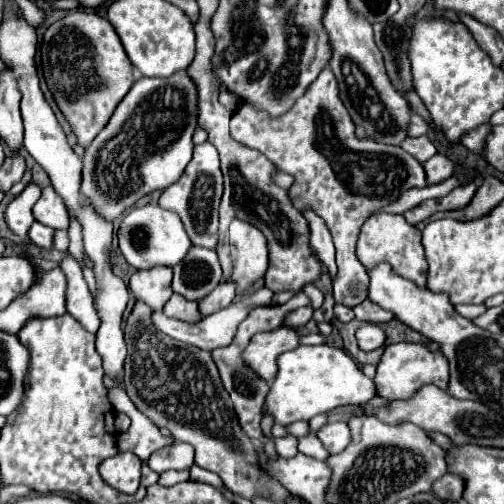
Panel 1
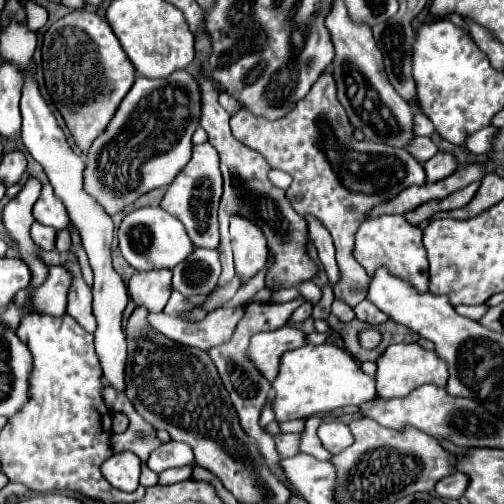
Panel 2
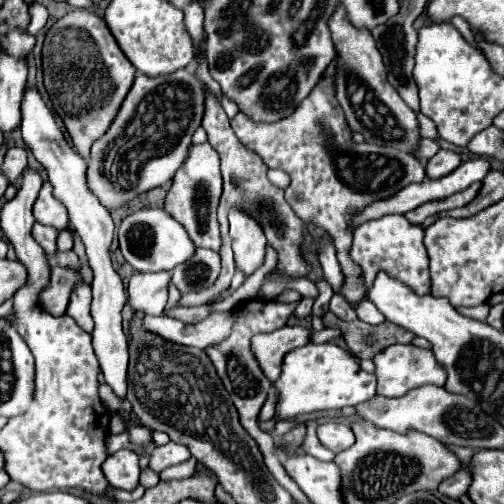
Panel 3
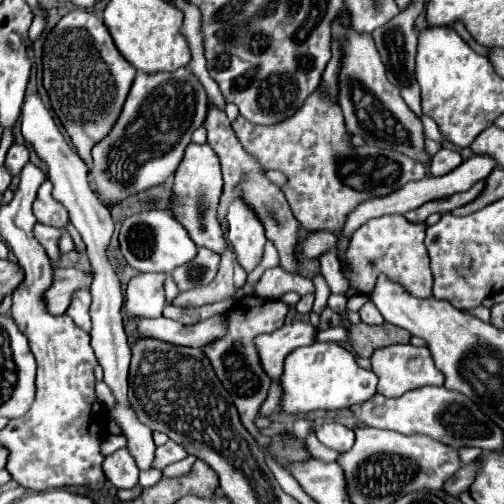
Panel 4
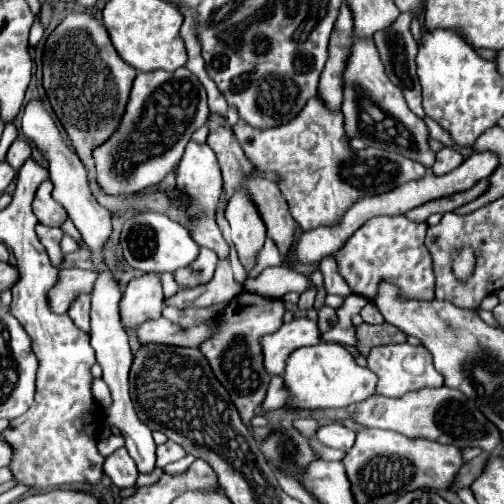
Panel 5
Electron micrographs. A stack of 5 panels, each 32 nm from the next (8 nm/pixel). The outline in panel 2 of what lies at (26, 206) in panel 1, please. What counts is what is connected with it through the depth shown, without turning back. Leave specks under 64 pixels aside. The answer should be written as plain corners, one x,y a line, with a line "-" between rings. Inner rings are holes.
28,178
28,182
26,182
24,188
22,188
22,192
20,192
14,200
10,200
10,202
6,204
4,214
2,214
6,230
10,232
10,236
14,238
14,242
16,242
18,248
20,248
20,258
22,258
22,260
30,266
30,270
32,270
32,282
30,282
30,286
28,286
26,290
20,290
20,292
16,294
16,298
14,298
14,300
20,302
20,304
26,304
24,300
28,300
30,290
32,290
34,286
40,286
40,284
44,282
44,276
48,274
48,268
46,268
44,262
36,256
38,246
36,246
36,244
32,242
32,238
30,238
30,226
32,226
32,222
34,222
32,206
34,206
34,202
36,202
38,196
40,196
40,188
42,188
42,184
40,184
36,178

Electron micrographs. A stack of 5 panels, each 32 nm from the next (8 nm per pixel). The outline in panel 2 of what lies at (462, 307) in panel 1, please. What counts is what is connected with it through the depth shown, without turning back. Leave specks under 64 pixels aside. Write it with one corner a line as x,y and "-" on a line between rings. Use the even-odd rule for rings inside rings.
480,304
480,306
456,306
456,310
458,310
462,316
468,316
468,318
472,318
472,320
480,320
480,318
486,314
488,306
486,306
486,304

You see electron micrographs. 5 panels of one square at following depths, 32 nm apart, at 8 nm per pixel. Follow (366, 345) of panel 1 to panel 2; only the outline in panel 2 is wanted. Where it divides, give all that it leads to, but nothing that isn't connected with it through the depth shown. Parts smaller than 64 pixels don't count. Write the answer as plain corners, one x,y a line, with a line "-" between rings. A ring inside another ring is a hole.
369,327
359,334
359,339
362,347
372,349
380,343
381,334
377,329

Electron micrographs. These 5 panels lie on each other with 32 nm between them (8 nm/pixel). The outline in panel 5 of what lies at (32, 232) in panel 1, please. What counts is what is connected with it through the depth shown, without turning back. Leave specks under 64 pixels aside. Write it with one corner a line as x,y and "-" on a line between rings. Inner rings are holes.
38,224
36,226
36,236
40,238
42,246
46,248
48,256
50,256
50,262
54,266
60,266
62,262
62,252
60,252
60,238
62,238
62,230
60,228
50,228
50,226
44,226
44,224

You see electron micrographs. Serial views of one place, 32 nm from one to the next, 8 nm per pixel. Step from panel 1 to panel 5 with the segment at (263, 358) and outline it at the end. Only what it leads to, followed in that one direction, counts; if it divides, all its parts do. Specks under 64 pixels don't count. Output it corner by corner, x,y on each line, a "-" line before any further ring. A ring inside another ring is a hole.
296,318
288,324
282,324
278,332
260,338
266,372
270,376
282,376
290,352
318,342
320,342
320,330
318,324
312,322
310,318

